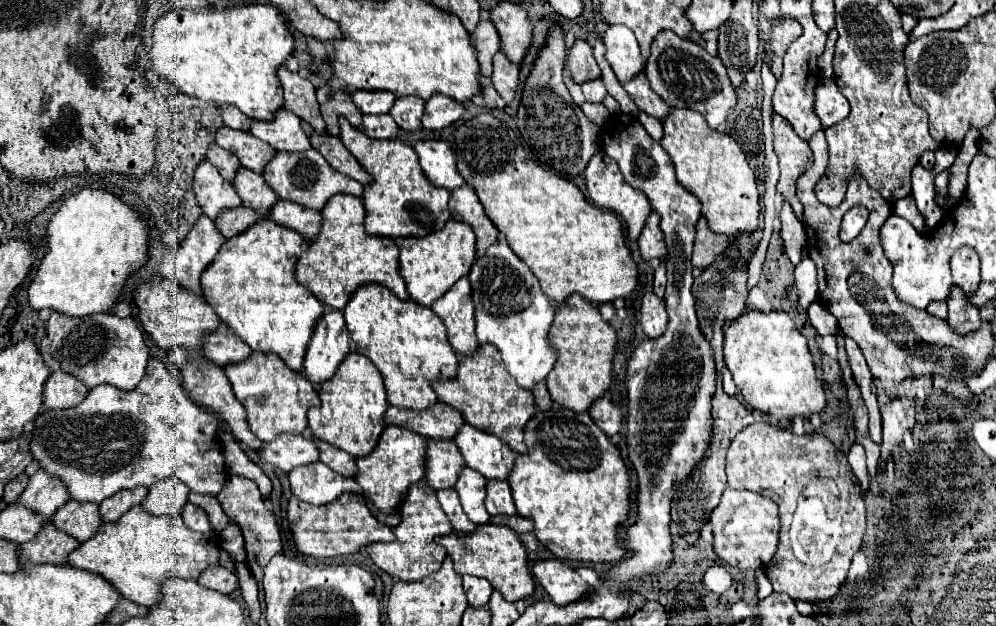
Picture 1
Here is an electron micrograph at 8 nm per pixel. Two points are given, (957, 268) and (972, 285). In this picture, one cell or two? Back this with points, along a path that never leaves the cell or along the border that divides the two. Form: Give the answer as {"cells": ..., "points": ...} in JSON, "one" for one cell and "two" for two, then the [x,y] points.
{"cells":"one","points":[[969,272]]}

